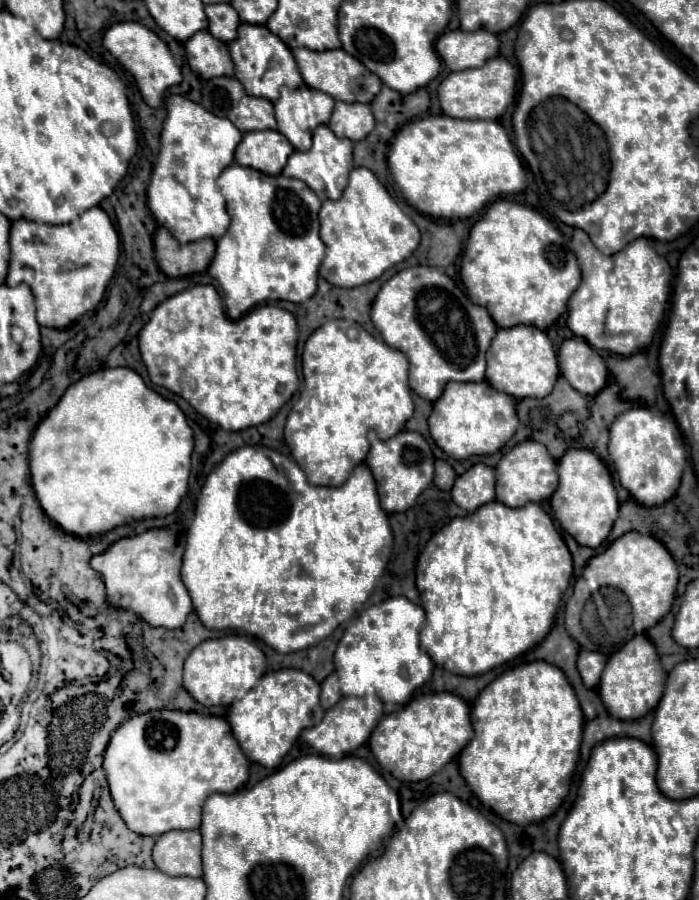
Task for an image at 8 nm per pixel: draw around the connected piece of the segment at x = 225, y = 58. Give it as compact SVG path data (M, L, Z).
M197 31L185 43L185 57L189 67L203 79L233 75L227 43L217 41L209 31Z

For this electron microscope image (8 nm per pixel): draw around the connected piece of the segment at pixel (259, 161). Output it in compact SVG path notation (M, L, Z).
M253 131L245 133L237 145L235 163L261 169L261 173L279 175L287 163L289 153L293 153L293 147L279 131Z

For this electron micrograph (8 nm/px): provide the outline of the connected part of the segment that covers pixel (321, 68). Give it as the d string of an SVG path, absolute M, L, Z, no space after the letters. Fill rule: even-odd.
M293 49L293 57L299 65L299 71L303 75L303 81L319 89L333 99L339 101L361 101L369 103L381 89L381 79L375 73L369 73L361 61L357 61L353 55L345 53L343 49L327 49L327 51L311 51L311 49Z

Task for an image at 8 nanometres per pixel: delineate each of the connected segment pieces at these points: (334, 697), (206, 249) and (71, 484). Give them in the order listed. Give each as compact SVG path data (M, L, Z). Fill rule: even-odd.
M331 673L323 683L321 683L321 707L329 709L341 699L341 689L339 689L339 679L337 673Z
M159 227L155 233L155 257L161 271L167 277L185 277L207 269L215 253L213 239L201 239L181 245L167 227Z
M103 367L101 371L95 371L83 379L79 379L77 383L73 383L65 395L61 397L61 401L47 413L47 417L37 425L35 435L31 439L29 445L29 469L31 469L31 485L35 491L35 497L39 501L39 505L43 507L45 515L57 523L61 529L65 529L67 533L73 533L77 537L87 537L93 533L105 533L107 529L121 525L129 519L145 519L145 517L163 517L167 513L173 513L181 501L181 497L187 491L187 479L189 479L189 471L191 471L191 453L193 453L193 431L187 425L187 419L183 415L183 411L169 399L161 397L157 391L149 389L143 379L127 367Z

